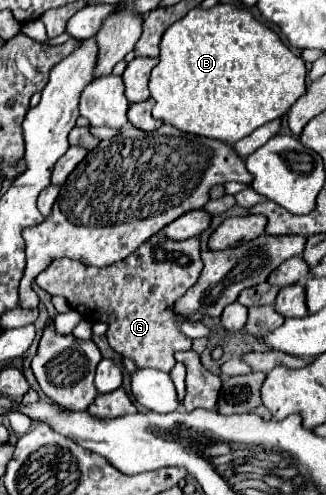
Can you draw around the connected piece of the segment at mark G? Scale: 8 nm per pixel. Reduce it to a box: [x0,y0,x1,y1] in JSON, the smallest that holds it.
[36,232,202,372]

